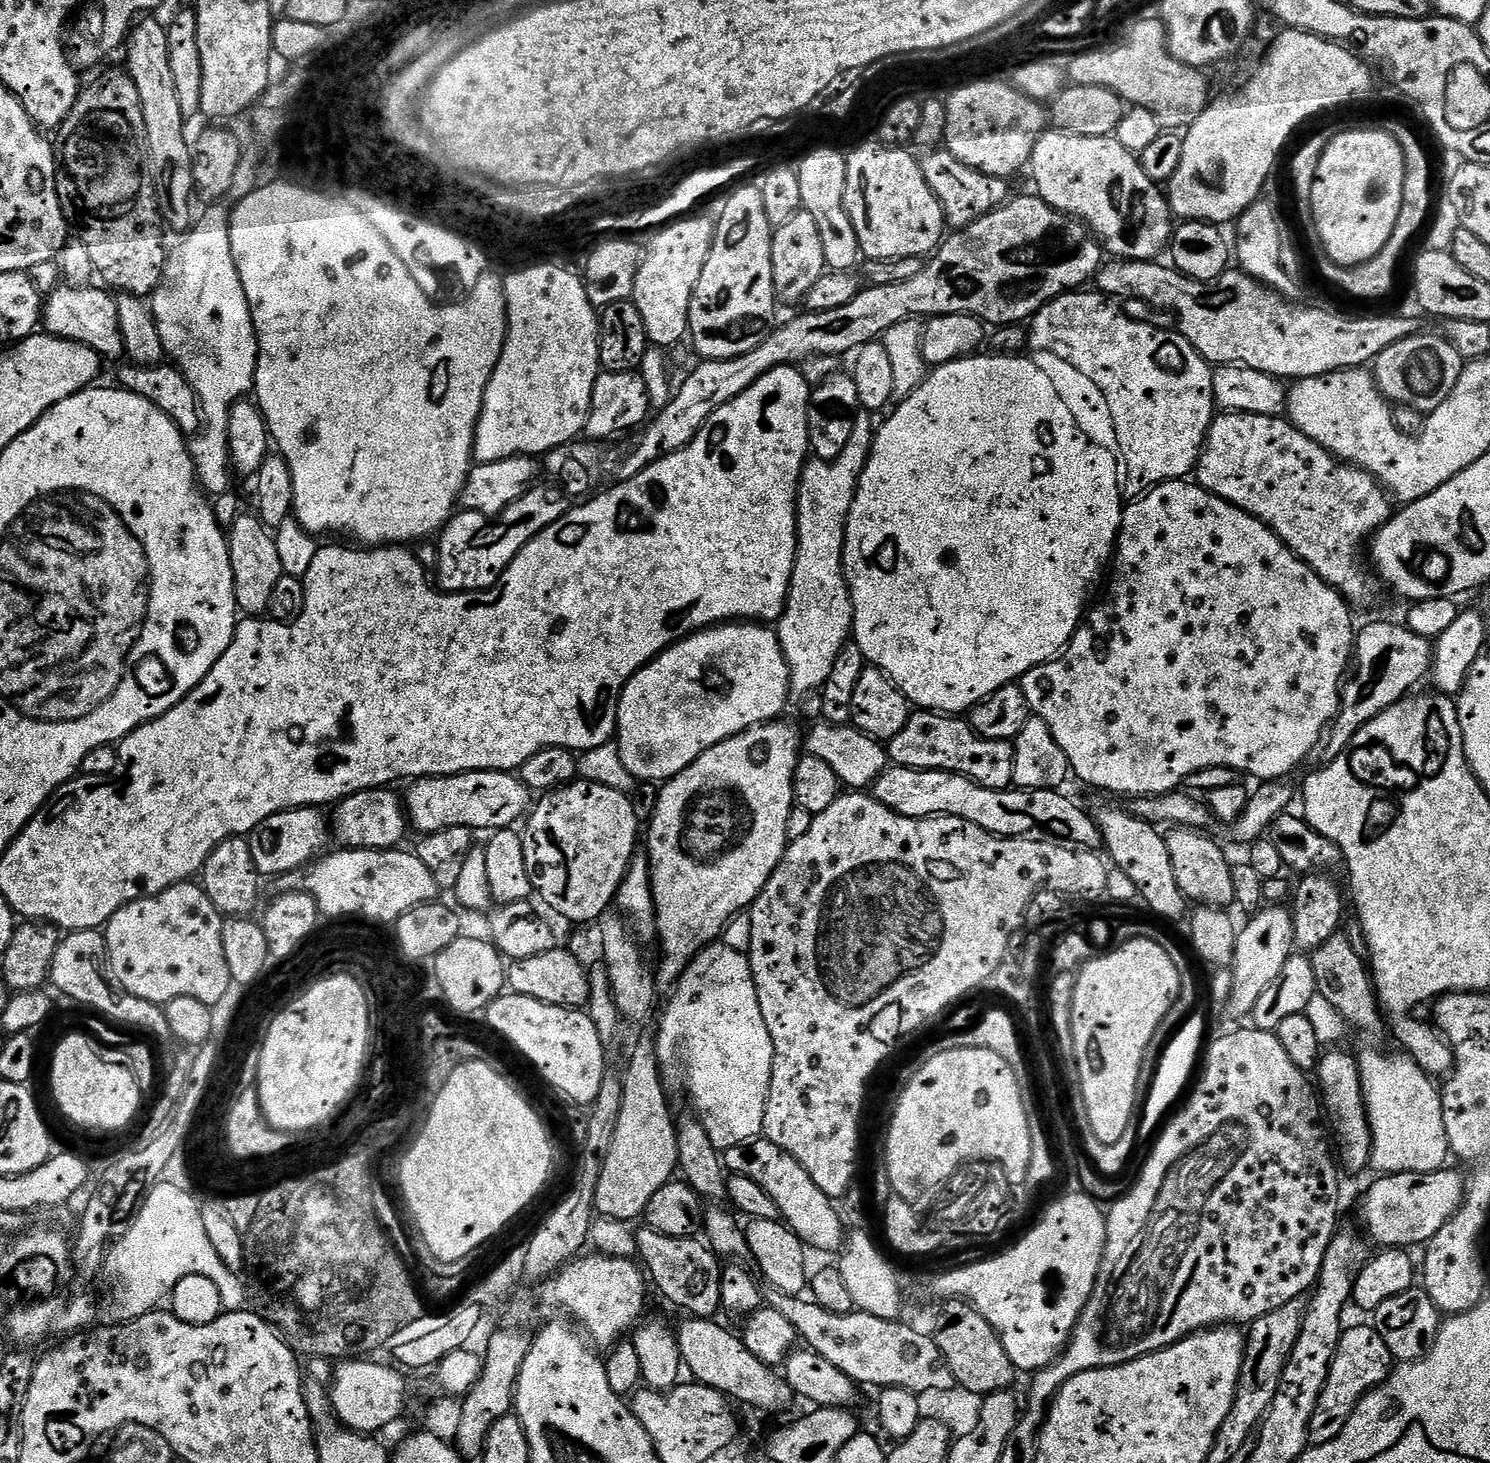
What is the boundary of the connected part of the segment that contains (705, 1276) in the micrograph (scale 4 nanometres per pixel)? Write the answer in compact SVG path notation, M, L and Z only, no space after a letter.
M644 1226L636 1232L636 1243L634 1252L637 1252L639 1263L646 1269L647 1275L656 1283L656 1288L673 1304L676 1308L681 1308L682 1311L688 1312L692 1318L712 1318L715 1317L716 1311L721 1311L722 1305L722 1290L720 1289L720 1273L722 1271L721 1261L717 1255L710 1249L707 1243L701 1242L696 1238L683 1236L682 1238L674 1238L667 1236L661 1232L656 1232L654 1229Z

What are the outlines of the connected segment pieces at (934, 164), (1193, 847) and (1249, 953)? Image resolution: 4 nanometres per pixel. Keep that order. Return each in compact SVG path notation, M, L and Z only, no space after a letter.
M932 150L928 157L920 160L920 169L926 178L926 186L934 190L938 202L944 211L947 227L952 230L968 228L978 218L990 214L995 208L1007 204L1010 199L1008 193L1009 181L1002 176L987 176L954 158L947 150Z
M1179 826L1169 827L1163 833L1166 850L1170 850L1170 862L1174 865L1178 890L1182 890L1182 894L1197 905L1221 910L1231 909L1236 903L1232 864L1224 857L1223 850L1210 837L1203 836L1204 834L1195 828Z
M1264 906L1251 917L1248 925L1241 927L1236 934L1236 949L1230 965L1232 974L1232 993L1226 1005L1226 1011L1232 1016L1251 1017L1258 998L1278 978L1282 966L1294 955L1294 926L1292 913L1287 907L1268 908Z

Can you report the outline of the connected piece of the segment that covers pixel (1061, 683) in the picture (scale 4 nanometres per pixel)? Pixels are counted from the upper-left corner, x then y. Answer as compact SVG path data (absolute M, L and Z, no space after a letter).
M1189 482L1182 488L1168 488L1168 498L1147 500L1142 502L1142 506L1129 503L1124 508L1114 563L1110 568L1112 581L1108 584L1104 601L1085 615L1071 642L1055 660L1034 666L1020 677L1018 683L1026 694L1031 715L1050 726L1050 734L1054 734L1054 742L1062 746L1062 754L1066 754L1073 777L1077 776L1092 788L1105 788L1127 798L1165 796L1167 792L1177 791L1188 781L1190 774L1198 774L1198 770L1206 770L1210 766L1230 768L1237 774L1249 772L1260 782L1291 777L1291 772L1315 748L1317 751L1326 729L1340 711L1340 690L1354 656L1353 609L1336 589L1331 588L1309 564L1297 558L1262 521L1218 498L1213 492L1207 492L1199 484Z

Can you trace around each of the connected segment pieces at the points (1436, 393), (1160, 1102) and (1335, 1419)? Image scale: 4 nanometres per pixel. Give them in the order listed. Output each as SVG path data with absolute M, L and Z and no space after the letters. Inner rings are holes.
M1443 335L1407 336L1402 342L1394 342L1394 346L1382 350L1382 354L1376 356L1376 386L1385 400L1393 405L1409 404L1411 408L1417 408L1427 414L1442 402L1446 402L1462 374L1465 363L1458 350L1454 350L1454 346L1444 339Z
M1157 926L1156 934L1152 934L1152 940L1158 942L1158 946L1162 946L1162 950L1166 950L1170 962L1174 962L1174 970L1178 970L1180 998L1169 1010L1166 1026L1161 1026L1156 1032L1156 1040L1164 1043L1164 1049L1160 1052L1160 1065L1157 1066L1156 1077L1152 1080L1152 1116L1156 1120L1161 1119L1160 1121L1169 1115L1168 1107L1176 1099L1178 1099L1177 1101L1181 1099L1180 1091L1187 1086L1188 1079L1190 1079L1189 1084L1193 1079L1194 1069L1197 1067L1202 1045L1205 1043L1204 1016L1196 1009L1196 976L1192 973L1191 962L1188 961L1189 953L1187 951L1184 953L1167 934L1168 932L1163 927ZM1192 1067L1194 1067L1193 1072Z
M1360 1324L1357 1328L1345 1327L1340 1334L1326 1386L1318 1398L1318 1406L1314 1406L1314 1418L1308 1427L1309 1441L1317 1445L1338 1438L1338 1434L1342 1434L1342 1426L1346 1426L1350 1414L1354 1414L1360 1399L1370 1389L1381 1384L1392 1373L1393 1367L1394 1359L1390 1349L1374 1327L1368 1324Z

